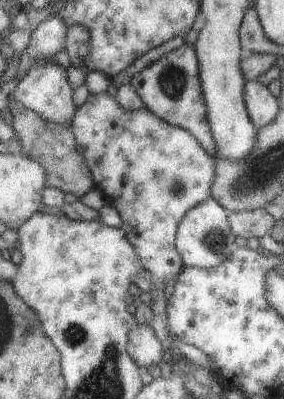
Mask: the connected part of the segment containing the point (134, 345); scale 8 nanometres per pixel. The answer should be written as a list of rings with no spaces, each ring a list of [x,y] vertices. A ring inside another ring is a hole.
[[[135,324],[127,335],[125,351],[138,367],[148,368],[162,360],[164,350],[150,326]]]

